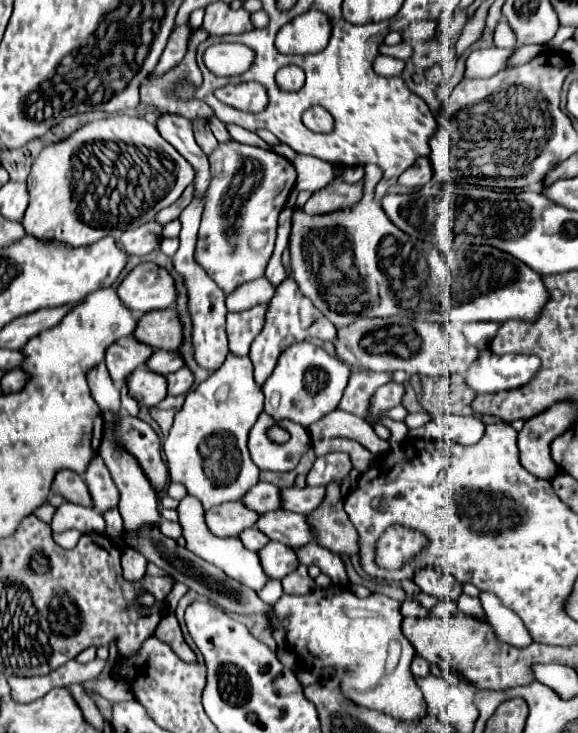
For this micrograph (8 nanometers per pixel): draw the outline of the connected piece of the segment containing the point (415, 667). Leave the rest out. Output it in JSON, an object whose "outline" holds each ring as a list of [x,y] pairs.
{"outline":[[[416,655],[414,661],[412,661],[412,675],[414,675],[414,677],[428,677],[428,675],[430,675],[430,665],[428,665],[428,661]]]}

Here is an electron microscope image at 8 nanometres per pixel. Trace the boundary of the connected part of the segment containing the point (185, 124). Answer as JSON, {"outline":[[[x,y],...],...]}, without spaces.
{"outline":[[[160,115],[156,121],[158,133],[176,147],[176,151],[188,159],[188,163],[194,167],[196,175],[194,175],[194,197],[204,201],[206,199],[206,191],[208,191],[208,183],[212,179],[210,175],[210,163],[208,157],[202,153],[202,149],[198,147],[198,143],[194,141],[192,135],[192,127],[190,121],[186,117],[180,115]]]}

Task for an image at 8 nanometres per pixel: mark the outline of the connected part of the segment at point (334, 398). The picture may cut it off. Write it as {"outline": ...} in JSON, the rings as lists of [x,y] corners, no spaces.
{"outline":[[[308,341],[294,343],[288,351],[284,351],[284,355],[280,355],[272,375],[262,385],[266,397],[264,411],[276,421],[290,419],[302,427],[308,427],[338,407],[342,391],[348,383],[348,369],[350,367],[346,363]]]}

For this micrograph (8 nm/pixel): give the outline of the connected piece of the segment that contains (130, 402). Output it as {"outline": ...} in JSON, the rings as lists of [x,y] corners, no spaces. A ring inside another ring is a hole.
{"outline":[[[126,385],[122,387],[122,409],[128,413],[128,415],[138,415],[138,403],[132,399],[132,397],[128,397],[128,391],[126,391]]]}

